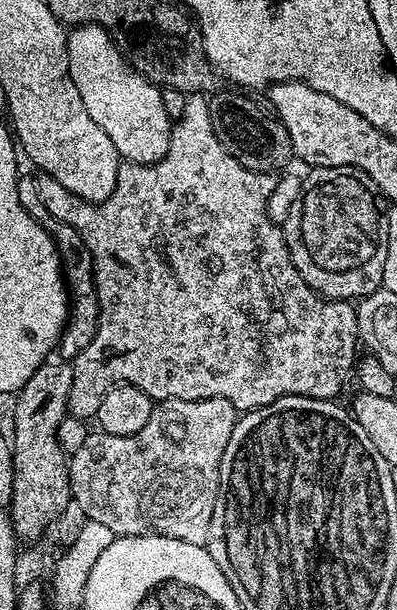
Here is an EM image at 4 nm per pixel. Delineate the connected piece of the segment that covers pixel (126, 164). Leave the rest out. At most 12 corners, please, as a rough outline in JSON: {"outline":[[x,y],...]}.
{"outline":[[188,96],[77,227],[99,326],[70,416],[114,385],[237,411],[338,398],[356,306],[301,279]]}

